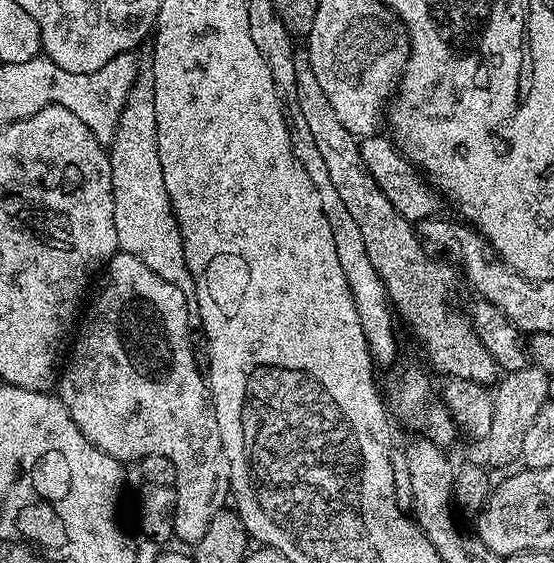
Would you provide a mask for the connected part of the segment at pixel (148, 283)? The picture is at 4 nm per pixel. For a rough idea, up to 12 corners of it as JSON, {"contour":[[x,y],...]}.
{"contour":[[116,252],[58,396],[117,459],[168,457],[191,547],[230,467],[188,304]]}

